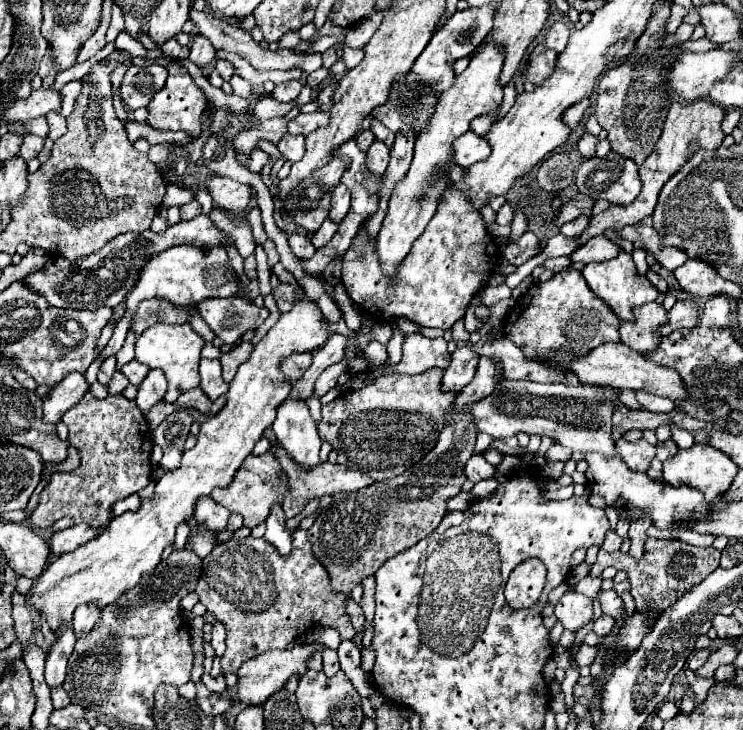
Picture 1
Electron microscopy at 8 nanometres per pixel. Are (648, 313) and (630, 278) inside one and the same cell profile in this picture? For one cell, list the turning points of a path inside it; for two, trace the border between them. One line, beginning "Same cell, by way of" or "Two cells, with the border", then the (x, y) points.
Two cells, with the border (620, 320), (631, 321), (634, 318), (632, 309), (635, 306), (642, 306), (643, 304), (656, 302)

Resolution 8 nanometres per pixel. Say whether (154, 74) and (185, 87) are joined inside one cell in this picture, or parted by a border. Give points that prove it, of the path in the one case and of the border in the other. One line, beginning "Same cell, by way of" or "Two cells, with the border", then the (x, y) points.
Two cells, with the border (130, 65), (149, 66), (149, 64), (155, 62), (160, 66), (165, 66), (168, 70), (166, 84), (151, 98), (147, 107)

